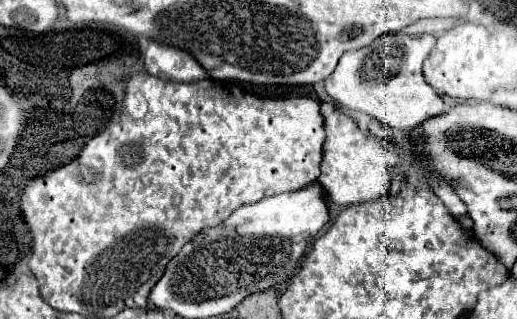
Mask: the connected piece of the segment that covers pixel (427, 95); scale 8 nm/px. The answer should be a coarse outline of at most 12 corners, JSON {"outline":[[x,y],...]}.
{"outline":[[387,33],[325,79],[335,103],[405,135],[443,111],[437,37]]}

